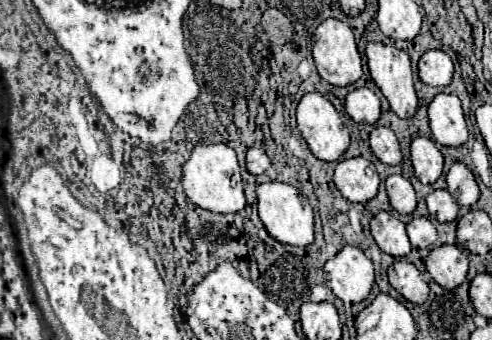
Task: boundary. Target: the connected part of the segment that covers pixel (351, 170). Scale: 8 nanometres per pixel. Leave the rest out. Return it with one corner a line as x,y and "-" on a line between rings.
351,157
337,163
333,181
341,195
353,203
365,203
377,195
379,175
375,165
363,157

